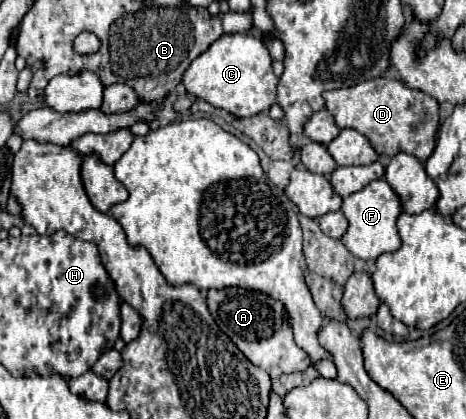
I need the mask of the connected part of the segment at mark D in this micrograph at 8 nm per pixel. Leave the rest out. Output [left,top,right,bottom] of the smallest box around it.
[324,76,440,162]

